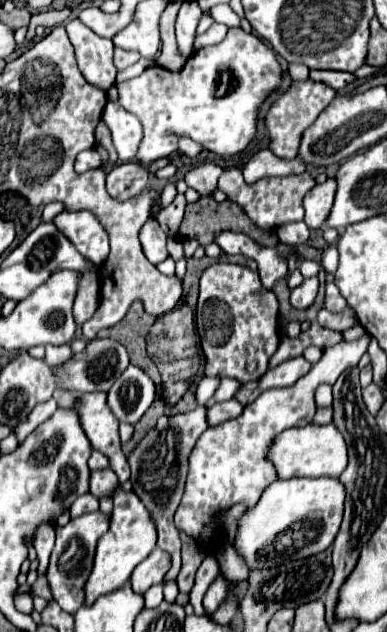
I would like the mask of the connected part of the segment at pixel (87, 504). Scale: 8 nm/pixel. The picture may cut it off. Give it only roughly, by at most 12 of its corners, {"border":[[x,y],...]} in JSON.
{"border":[[90,492],[77,497],[70,507],[74,519],[99,508]]}

